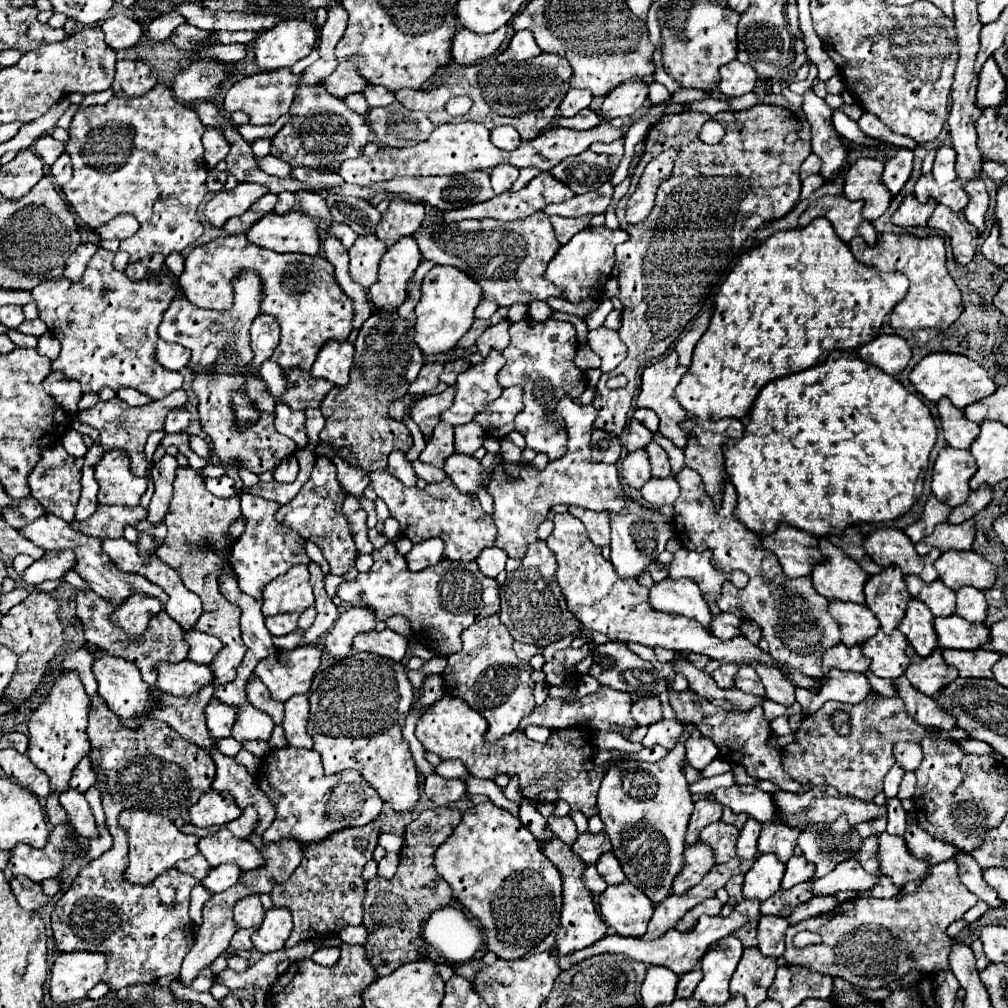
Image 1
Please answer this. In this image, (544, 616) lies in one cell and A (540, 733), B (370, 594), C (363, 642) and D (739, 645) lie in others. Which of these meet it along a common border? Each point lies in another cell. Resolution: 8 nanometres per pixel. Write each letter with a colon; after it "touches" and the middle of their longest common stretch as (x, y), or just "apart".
A: apart
B: touches (499, 599)
C: apart
D: touches (560, 587)

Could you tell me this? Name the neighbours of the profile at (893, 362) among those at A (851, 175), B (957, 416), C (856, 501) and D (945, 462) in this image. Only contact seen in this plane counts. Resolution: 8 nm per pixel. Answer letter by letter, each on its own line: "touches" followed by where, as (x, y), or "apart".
A: apart
B: apart
C: touches (874, 365)
D: apart

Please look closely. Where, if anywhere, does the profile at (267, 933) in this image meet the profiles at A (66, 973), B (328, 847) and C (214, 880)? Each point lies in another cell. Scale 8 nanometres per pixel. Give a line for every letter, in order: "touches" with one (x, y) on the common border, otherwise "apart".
A: apart
B: touches (291, 921)
C: apart

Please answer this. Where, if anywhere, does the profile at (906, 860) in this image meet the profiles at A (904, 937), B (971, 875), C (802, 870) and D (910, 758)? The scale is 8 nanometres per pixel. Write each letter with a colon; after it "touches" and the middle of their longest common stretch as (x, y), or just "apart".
A: touches (929, 873)
B: apart
C: apart
D: apart

